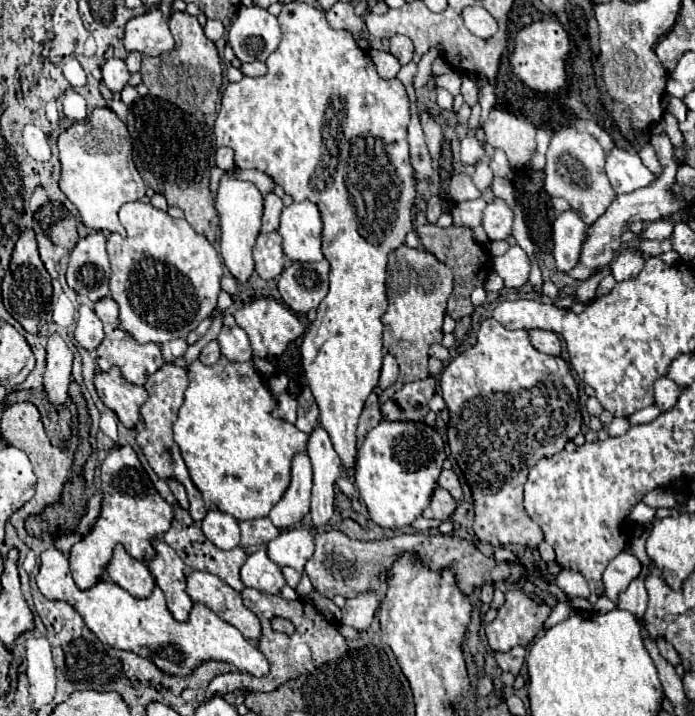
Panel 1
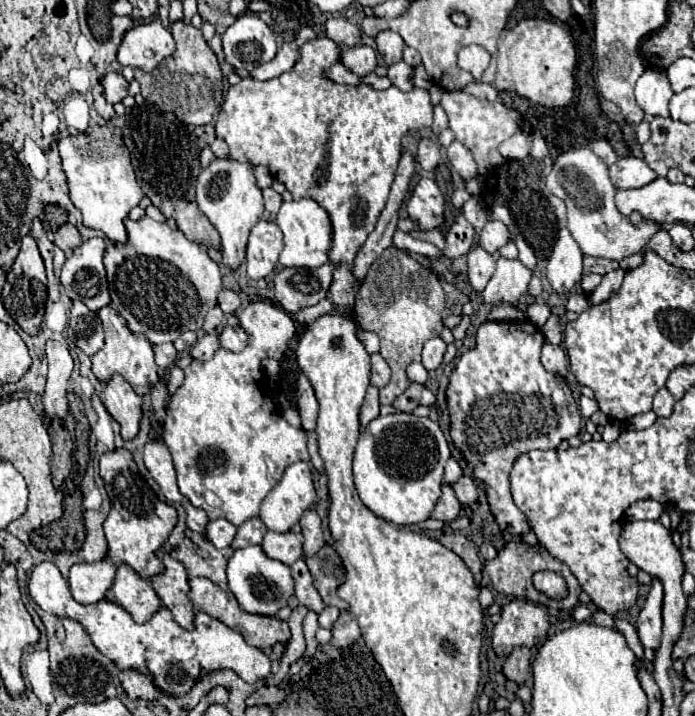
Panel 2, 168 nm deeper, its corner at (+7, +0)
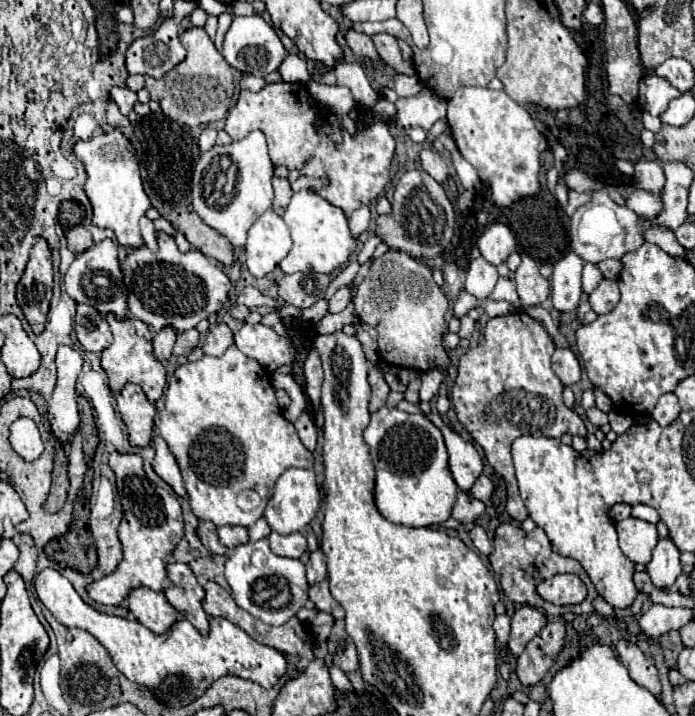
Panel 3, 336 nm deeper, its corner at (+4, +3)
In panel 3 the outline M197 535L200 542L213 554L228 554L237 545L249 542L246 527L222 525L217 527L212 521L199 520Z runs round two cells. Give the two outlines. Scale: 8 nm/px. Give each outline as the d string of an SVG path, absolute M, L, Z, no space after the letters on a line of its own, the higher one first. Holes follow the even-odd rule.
M199 520L197 526L197 535L200 542L205 545L213 554L228 554L227 547L220 543L217 533L217 526L212 521Z
M222 525L217 527L218 538L220 543L232 550L237 545L249 542L248 531L246 527L235 525Z

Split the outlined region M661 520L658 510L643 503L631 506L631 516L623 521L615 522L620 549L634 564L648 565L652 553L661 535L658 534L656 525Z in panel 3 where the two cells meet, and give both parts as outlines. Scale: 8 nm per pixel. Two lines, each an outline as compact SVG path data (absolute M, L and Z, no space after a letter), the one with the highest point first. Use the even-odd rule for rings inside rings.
M643 503L631 506L631 516L634 516L635 519L653 523L653 525L657 525L661 520L658 510Z
M630 516L615 522L620 549L634 564L648 565L661 535L653 523Z

